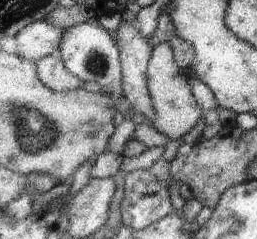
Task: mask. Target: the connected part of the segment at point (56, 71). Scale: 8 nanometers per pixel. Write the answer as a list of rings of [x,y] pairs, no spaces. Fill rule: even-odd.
[[[59,54],[44,57],[36,62],[37,73],[39,79],[57,93],[65,93],[65,91],[75,91],[83,88],[85,81],[80,76],[75,75],[63,63],[63,59]]]

